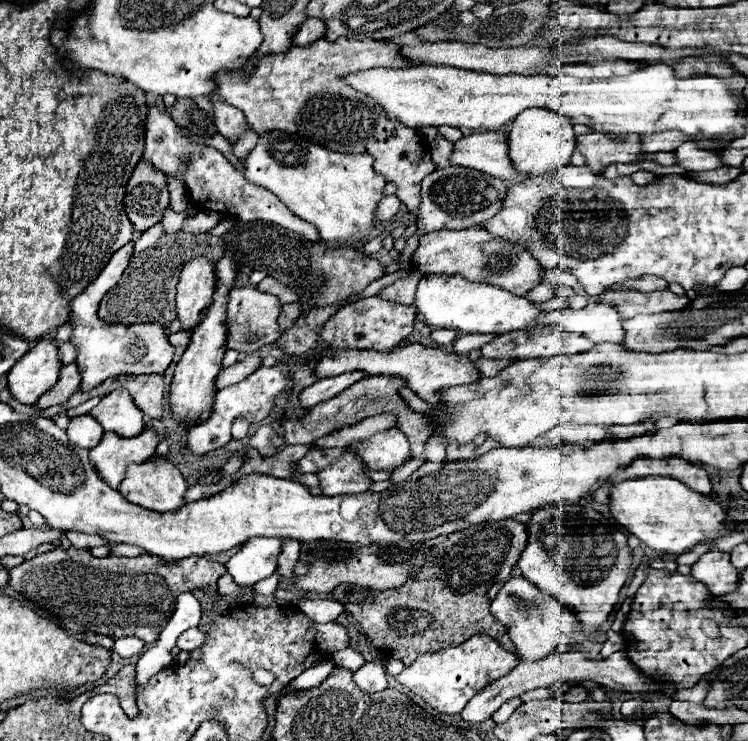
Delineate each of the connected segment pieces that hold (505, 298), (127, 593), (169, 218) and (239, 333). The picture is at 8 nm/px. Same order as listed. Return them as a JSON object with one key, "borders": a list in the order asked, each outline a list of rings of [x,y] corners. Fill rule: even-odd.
{"borders":[[[[430,274],[418,282],[414,302],[416,310],[434,328],[452,328],[460,332],[506,334],[512,330],[536,328],[536,318],[542,314],[530,300],[514,296],[492,284],[476,284],[460,274]]],[[[56,546],[54,550],[48,550],[44,554],[38,554],[30,560],[24,560],[20,566],[14,566],[8,570],[8,584],[20,592],[24,598],[28,598],[36,608],[48,612],[50,618],[54,618],[62,628],[74,634],[82,632],[96,632],[110,638],[122,638],[122,636],[136,636],[144,642],[156,642],[158,634],[164,630],[166,620],[172,616],[172,608],[168,606],[176,604],[176,596],[182,592],[190,592],[194,588],[204,588],[208,592],[216,590],[216,582],[220,576],[226,574],[226,566],[218,564],[214,560],[192,556],[178,562],[164,562],[158,556],[152,556],[148,552],[136,556],[136,558],[120,558],[120,556],[106,556],[106,558],[94,558],[90,550],[80,548],[62,548]]],[[[166,208],[166,210],[164,210],[164,216],[162,216],[162,220],[160,220],[160,222],[162,222],[162,228],[164,228],[164,234],[178,232],[186,216],[192,216],[192,212],[190,212],[190,210],[186,210],[186,212],[176,214],[176,212],[172,212],[170,208]]],[[[242,286],[242,288],[232,288],[228,294],[228,306],[226,306],[226,348],[236,350],[236,352],[256,352],[266,344],[276,342],[282,336],[282,328],[278,326],[278,316],[280,316],[282,306],[278,304],[276,296],[260,292],[256,286]]]]}

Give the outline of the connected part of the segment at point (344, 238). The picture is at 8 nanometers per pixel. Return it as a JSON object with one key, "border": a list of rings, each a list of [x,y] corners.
{"border":[[[280,130],[258,136],[258,144],[244,160],[244,176],[278,196],[298,218],[314,224],[330,246],[358,246],[370,236],[374,208],[386,186],[384,176],[372,168],[372,156],[338,154]]]}

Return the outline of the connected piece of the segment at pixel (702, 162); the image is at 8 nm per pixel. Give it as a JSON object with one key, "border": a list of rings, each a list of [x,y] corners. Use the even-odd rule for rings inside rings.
{"border":[[[688,142],[688,144],[682,144],[676,152],[676,164],[680,168],[684,168],[686,172],[698,172],[698,170],[712,170],[712,168],[718,168],[718,166],[724,166],[718,158],[716,152],[706,152],[706,150],[700,150],[696,148],[694,142]]]}

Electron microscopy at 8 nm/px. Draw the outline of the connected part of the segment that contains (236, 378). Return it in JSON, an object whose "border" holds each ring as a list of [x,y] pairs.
{"border":[[[244,356],[240,362],[236,362],[236,364],[230,366],[230,368],[224,368],[224,370],[220,372],[216,388],[222,390],[222,388],[226,388],[226,386],[232,386],[232,384],[248,378],[252,372],[256,372],[256,370],[260,368],[260,362],[262,362],[260,356]]]}

